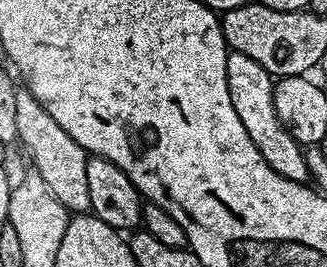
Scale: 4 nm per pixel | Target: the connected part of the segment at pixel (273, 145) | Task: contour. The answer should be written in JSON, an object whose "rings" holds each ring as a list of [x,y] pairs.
{"rings":[[[229,52],[226,59],[226,87],[230,87],[230,103],[234,103],[234,111],[238,119],[242,119],[242,127],[246,127],[246,135],[250,135],[250,139],[254,139],[254,147],[262,151],[262,159],[266,159],[266,163],[270,163],[278,175],[291,181],[307,182],[309,174],[304,158],[305,150],[278,119],[272,74],[266,71],[266,67],[262,67],[262,63],[241,53]]]}

